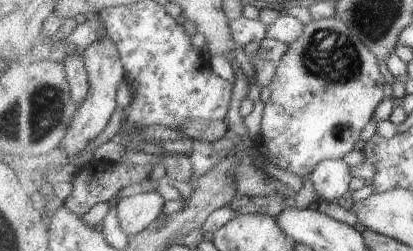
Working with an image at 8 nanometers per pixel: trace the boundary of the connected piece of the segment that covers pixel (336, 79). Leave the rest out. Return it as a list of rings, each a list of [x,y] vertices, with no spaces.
[[[326,17],[310,21],[304,33],[290,45],[269,85],[271,95],[264,104],[261,120],[262,145],[267,148],[263,158],[269,158],[279,168],[305,179],[323,161],[347,156],[361,140],[363,128],[371,122],[377,106],[385,100],[385,78],[376,53],[351,32],[341,18]]]

